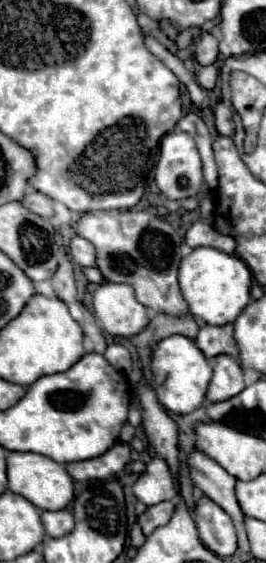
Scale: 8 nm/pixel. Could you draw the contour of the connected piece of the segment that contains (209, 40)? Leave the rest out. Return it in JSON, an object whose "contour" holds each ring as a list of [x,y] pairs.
{"contour":[[[202,32],[194,42],[194,58],[198,64],[214,64],[218,58],[218,38],[210,32]]]}

